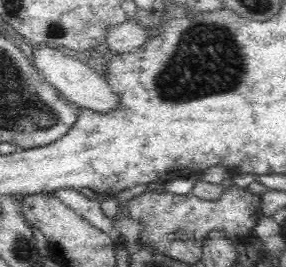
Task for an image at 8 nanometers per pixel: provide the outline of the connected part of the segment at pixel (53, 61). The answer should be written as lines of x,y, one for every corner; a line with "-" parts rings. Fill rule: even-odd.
49,44
33,45
34,65
49,81
60,96
76,108
90,108
95,112
111,112
119,106
119,95
111,91
109,81
104,74
99,75
89,65
75,59
71,53
61,47
52,47

